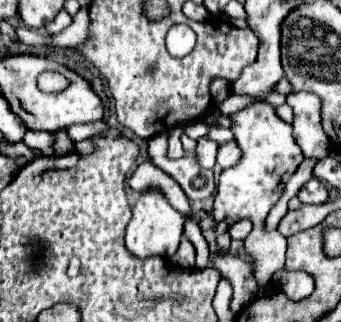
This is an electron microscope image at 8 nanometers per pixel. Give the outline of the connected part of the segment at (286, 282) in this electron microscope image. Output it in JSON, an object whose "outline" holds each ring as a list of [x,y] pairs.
{"outline":[[[282,267],[272,275],[272,283],[282,289],[290,301],[302,301],[314,291],[314,279],[306,271],[286,271]]]}

